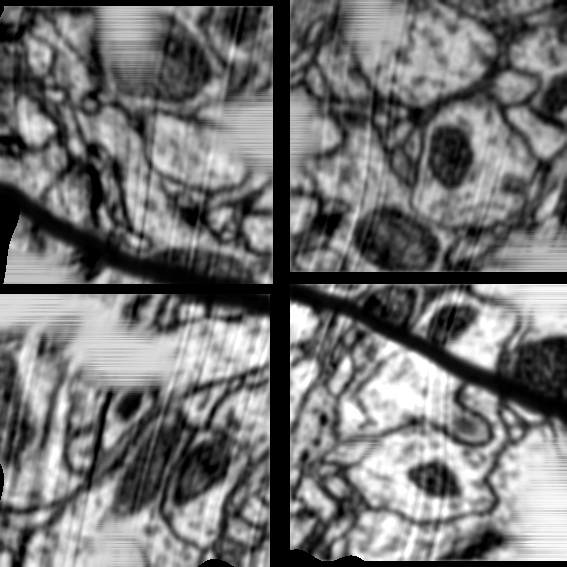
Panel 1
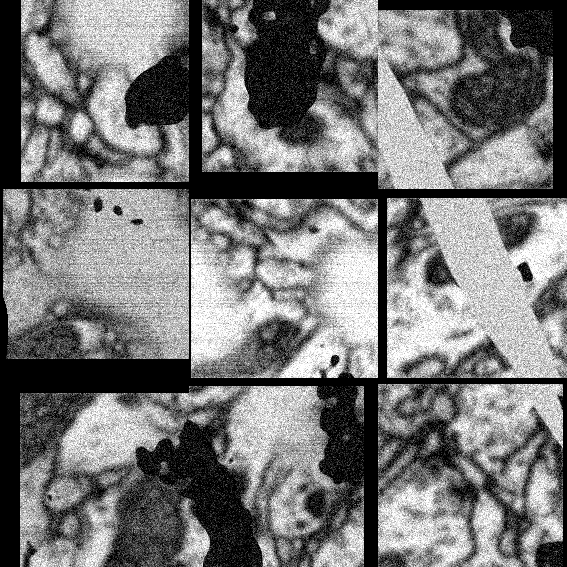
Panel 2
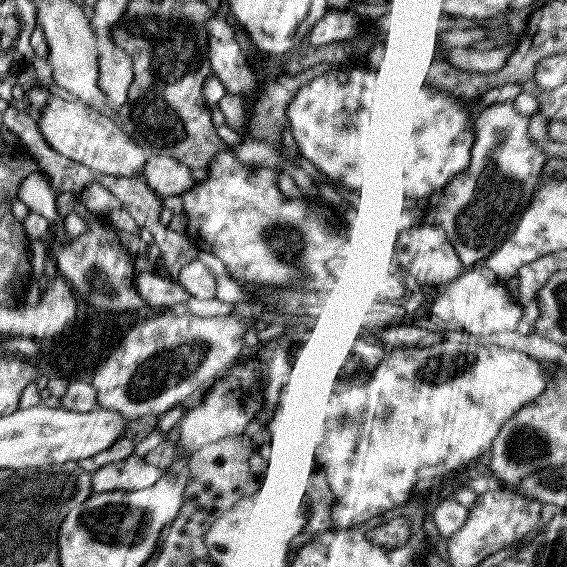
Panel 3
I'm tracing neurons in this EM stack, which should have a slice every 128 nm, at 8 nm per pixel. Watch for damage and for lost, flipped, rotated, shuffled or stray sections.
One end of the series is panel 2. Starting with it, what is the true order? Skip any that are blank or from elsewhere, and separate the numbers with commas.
2, 3, 1

